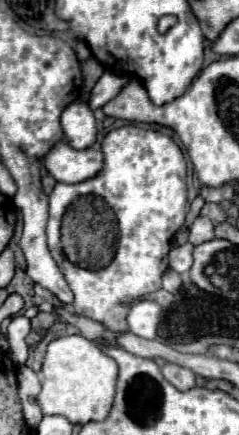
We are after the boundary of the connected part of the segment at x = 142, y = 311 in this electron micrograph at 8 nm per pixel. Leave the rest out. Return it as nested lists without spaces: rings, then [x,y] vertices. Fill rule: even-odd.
[[[156,301],[134,303],[128,313],[130,333],[144,339],[156,339],[160,317],[162,317],[162,307]]]

